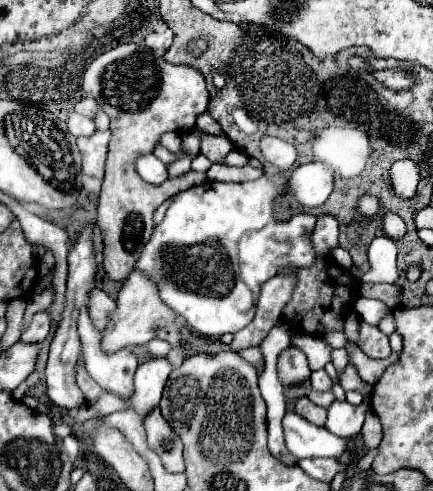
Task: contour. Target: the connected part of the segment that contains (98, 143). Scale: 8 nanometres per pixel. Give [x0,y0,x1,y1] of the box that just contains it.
[78,131,110,179]

